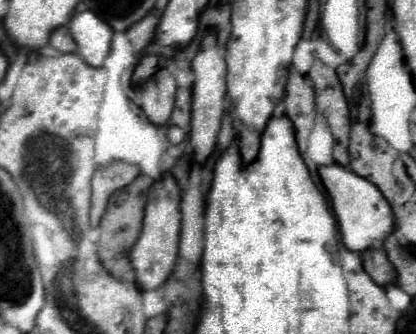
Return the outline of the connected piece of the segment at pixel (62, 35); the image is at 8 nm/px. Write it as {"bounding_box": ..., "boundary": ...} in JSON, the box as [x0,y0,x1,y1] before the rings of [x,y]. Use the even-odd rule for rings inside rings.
{"bounding_box":[49,27,77,53],"boundary":[[[59,27],[53,31],[51,39],[49,39],[49,45],[61,53],[75,53],[77,47],[75,47],[75,41],[71,39],[71,33],[67,27]]]}

